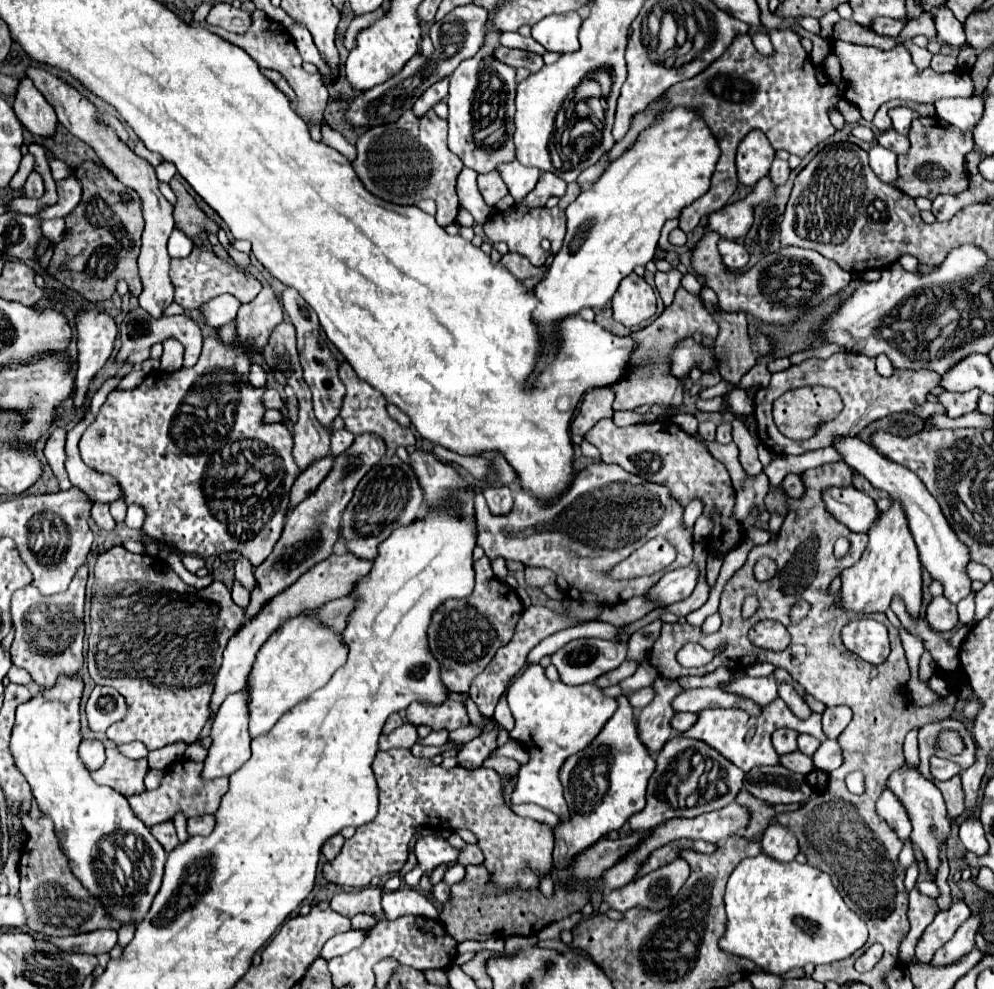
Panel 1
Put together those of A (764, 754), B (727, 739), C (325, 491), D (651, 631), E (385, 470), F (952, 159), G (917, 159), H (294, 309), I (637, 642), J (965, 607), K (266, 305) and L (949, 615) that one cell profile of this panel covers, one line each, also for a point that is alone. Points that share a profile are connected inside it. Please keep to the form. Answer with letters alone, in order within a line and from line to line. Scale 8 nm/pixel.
A B
C
D I
E
F G
H
J
K
L

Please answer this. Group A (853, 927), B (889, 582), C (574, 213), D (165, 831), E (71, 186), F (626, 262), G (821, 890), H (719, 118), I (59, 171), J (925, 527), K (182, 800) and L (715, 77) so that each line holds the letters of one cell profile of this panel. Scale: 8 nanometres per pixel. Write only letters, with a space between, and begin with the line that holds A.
A G
B
C F
D
E
H L
I
J
K

